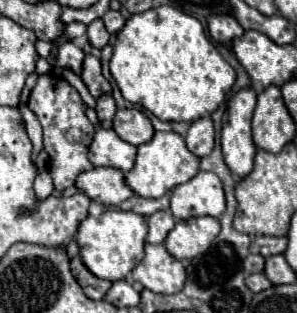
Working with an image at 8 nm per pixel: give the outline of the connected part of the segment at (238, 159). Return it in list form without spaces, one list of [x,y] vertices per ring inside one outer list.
[[[241,89],[229,99],[227,121],[221,131],[221,149],[227,167],[241,179],[253,171],[257,147],[251,137],[251,117],[257,95],[253,89]]]

